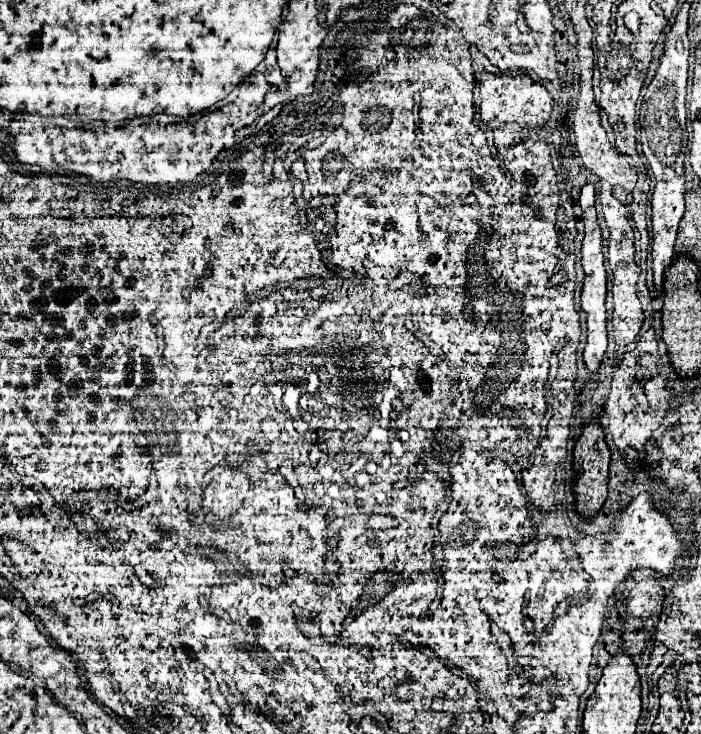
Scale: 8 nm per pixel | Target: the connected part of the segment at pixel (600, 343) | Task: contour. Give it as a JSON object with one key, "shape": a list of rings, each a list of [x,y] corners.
{"shape":[[[590,329],[588,331],[588,343],[584,349],[584,363],[590,373],[596,373],[602,365],[602,357],[606,351],[608,339],[606,339],[606,329]]]}

